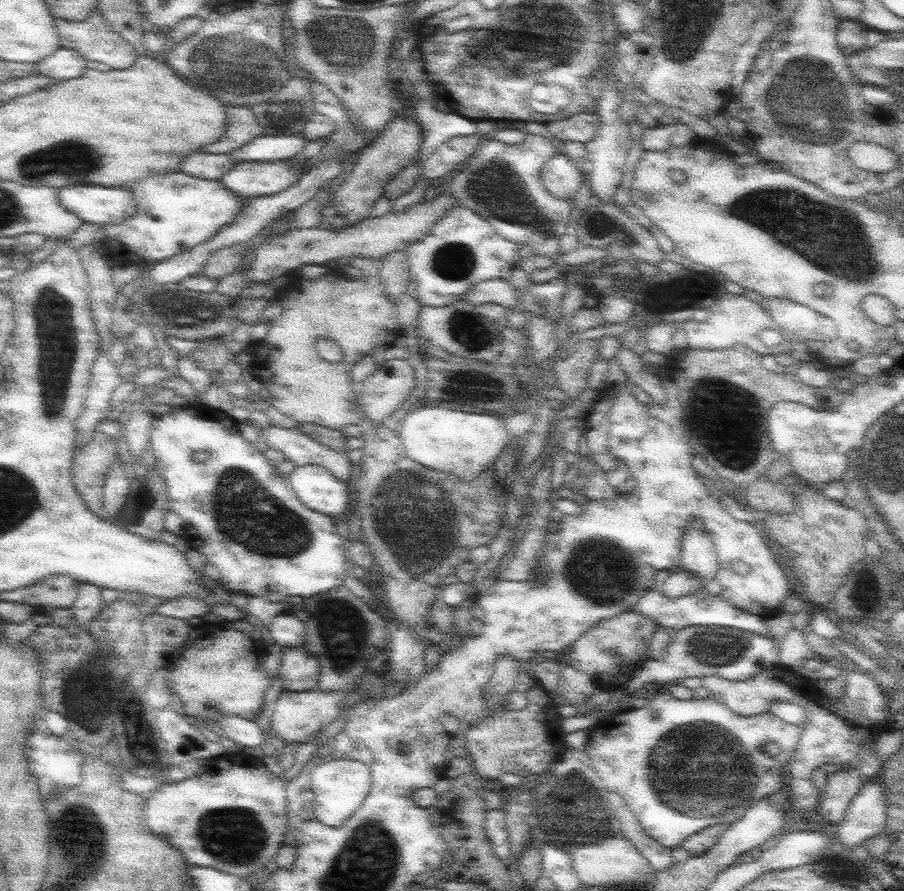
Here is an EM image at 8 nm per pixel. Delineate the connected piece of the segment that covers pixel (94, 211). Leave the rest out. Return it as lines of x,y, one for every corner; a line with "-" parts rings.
72,186
58,189
58,194
60,202
76,216
102,227
120,224
137,213
137,200
126,187

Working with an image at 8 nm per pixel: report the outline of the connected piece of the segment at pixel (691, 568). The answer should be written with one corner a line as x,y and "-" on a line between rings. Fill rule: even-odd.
690,519
684,529
679,567
698,576
704,588
716,578
719,571
717,549
712,543
712,536
698,519

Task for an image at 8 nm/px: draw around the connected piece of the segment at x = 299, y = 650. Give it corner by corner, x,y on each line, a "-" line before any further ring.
304,646
282,648
282,666
278,675
288,691
304,692
317,686
320,664

